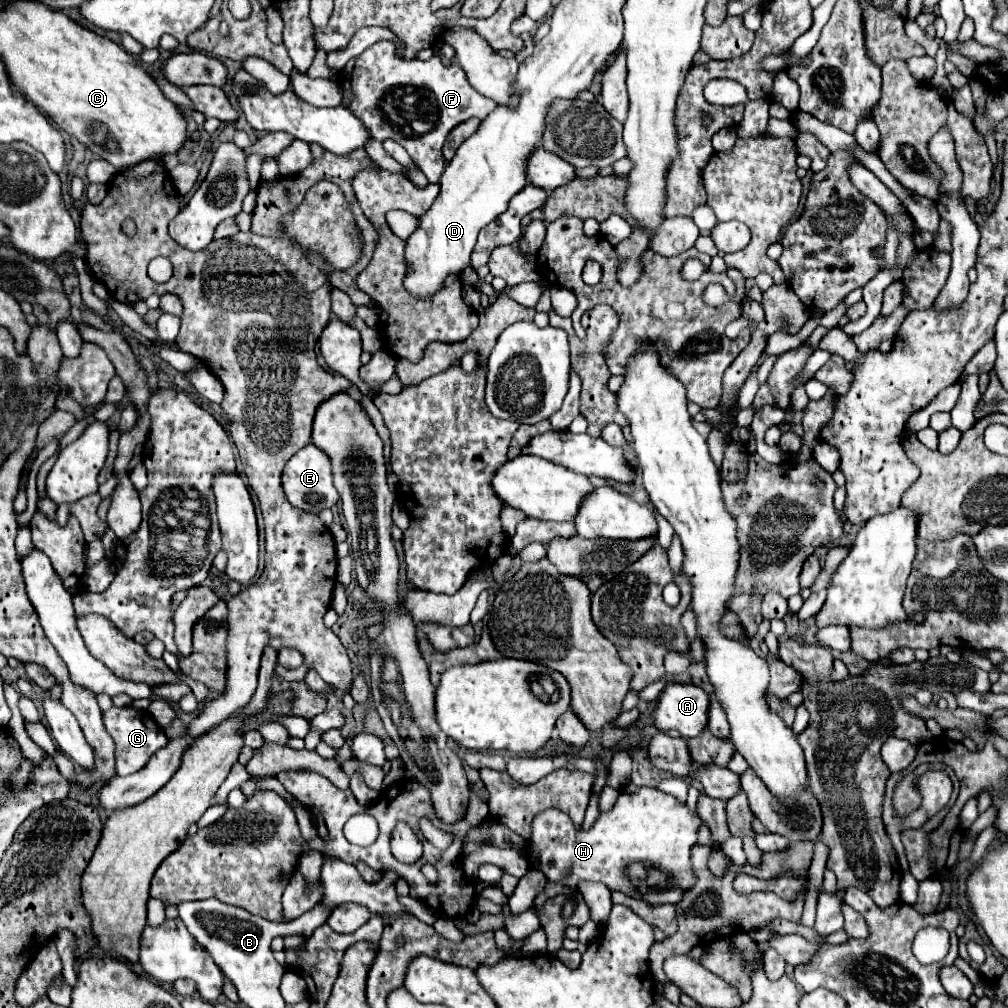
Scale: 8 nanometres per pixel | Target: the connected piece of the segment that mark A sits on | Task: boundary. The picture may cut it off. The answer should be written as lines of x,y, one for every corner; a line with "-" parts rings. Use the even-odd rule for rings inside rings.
668,680
654,702
652,722
662,732
676,728
682,738
698,736
708,722
708,694
700,686

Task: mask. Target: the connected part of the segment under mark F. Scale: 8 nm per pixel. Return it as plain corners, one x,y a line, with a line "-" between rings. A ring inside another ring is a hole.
380,40
356,56
340,74
340,84
344,92
342,106
352,110
372,138
392,138
402,144
430,182
438,182
444,172
442,146
452,128
472,116
482,120
498,106
468,84
456,62
444,66
436,54
430,60
406,60
396,54
390,40

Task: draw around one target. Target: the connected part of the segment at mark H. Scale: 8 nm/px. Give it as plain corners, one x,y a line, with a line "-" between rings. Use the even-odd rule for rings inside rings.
630,784
630,792
620,792
614,808
600,812
590,830
576,828
568,814
558,808
540,812
532,822
532,838
526,842
524,852
532,868
540,870
548,880
562,882
570,892
580,882
602,882
610,890
642,898
650,904
676,904
684,894
684,888
692,886
690,848
696,844
700,818
692,816
688,806
674,796
656,788
644,788
-
640,862
658,868
668,876
672,888
646,888
642,894
628,878
628,866

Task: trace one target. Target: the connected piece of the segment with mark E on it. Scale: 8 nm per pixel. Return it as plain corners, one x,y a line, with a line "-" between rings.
308,444
302,448
298,454
294,454
288,464
284,466
282,472
282,486
286,498
298,506
300,510
308,510
318,514
324,508
332,508
338,502
338,492
332,484
332,470
330,470
330,460
324,452
320,452
314,444

